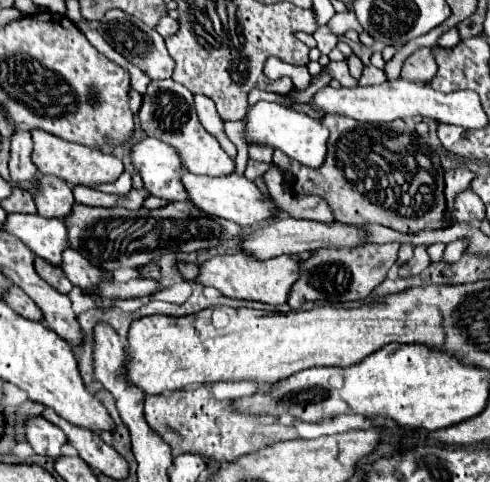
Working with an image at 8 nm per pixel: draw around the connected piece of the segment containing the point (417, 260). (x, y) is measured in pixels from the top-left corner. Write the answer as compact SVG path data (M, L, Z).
M416 246L414 256L412 256L406 264L400 266L398 276L400 276L400 278L416 276L416 274L420 274L428 264L430 264L430 256L428 256L428 252L426 252L426 246Z

